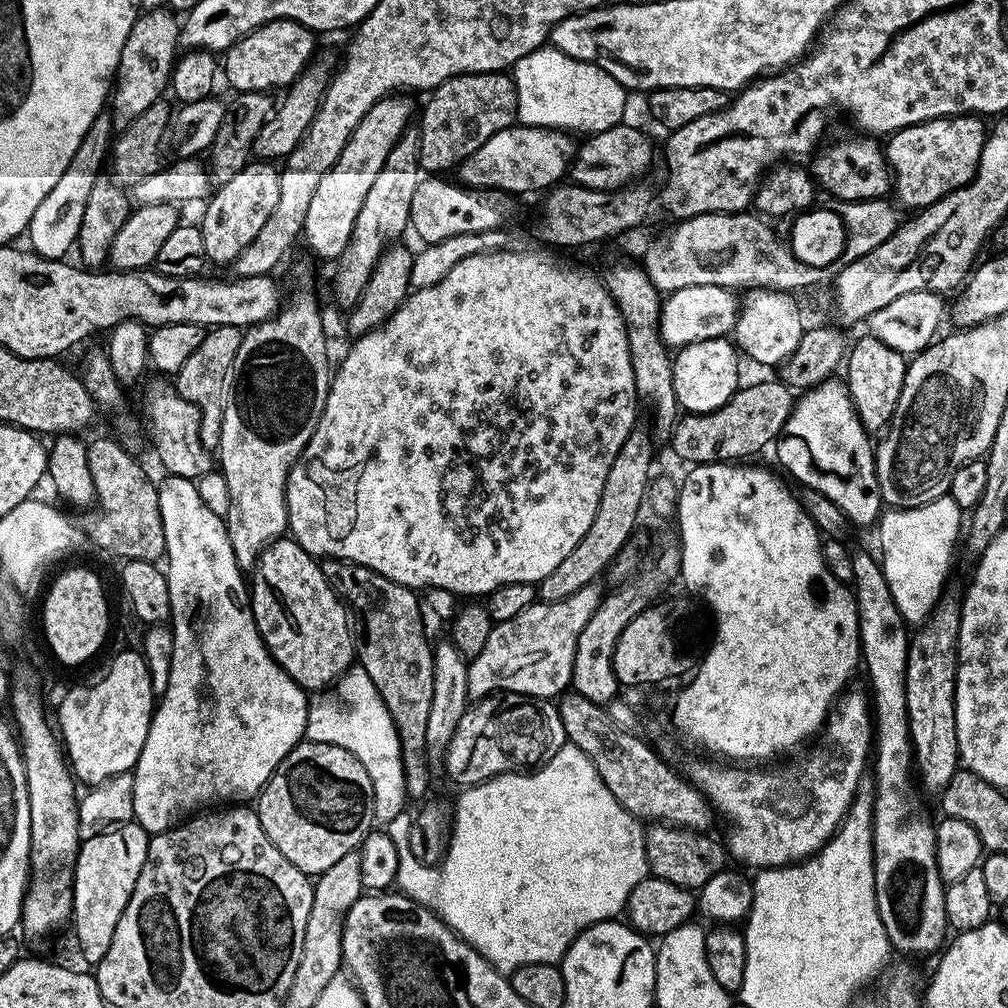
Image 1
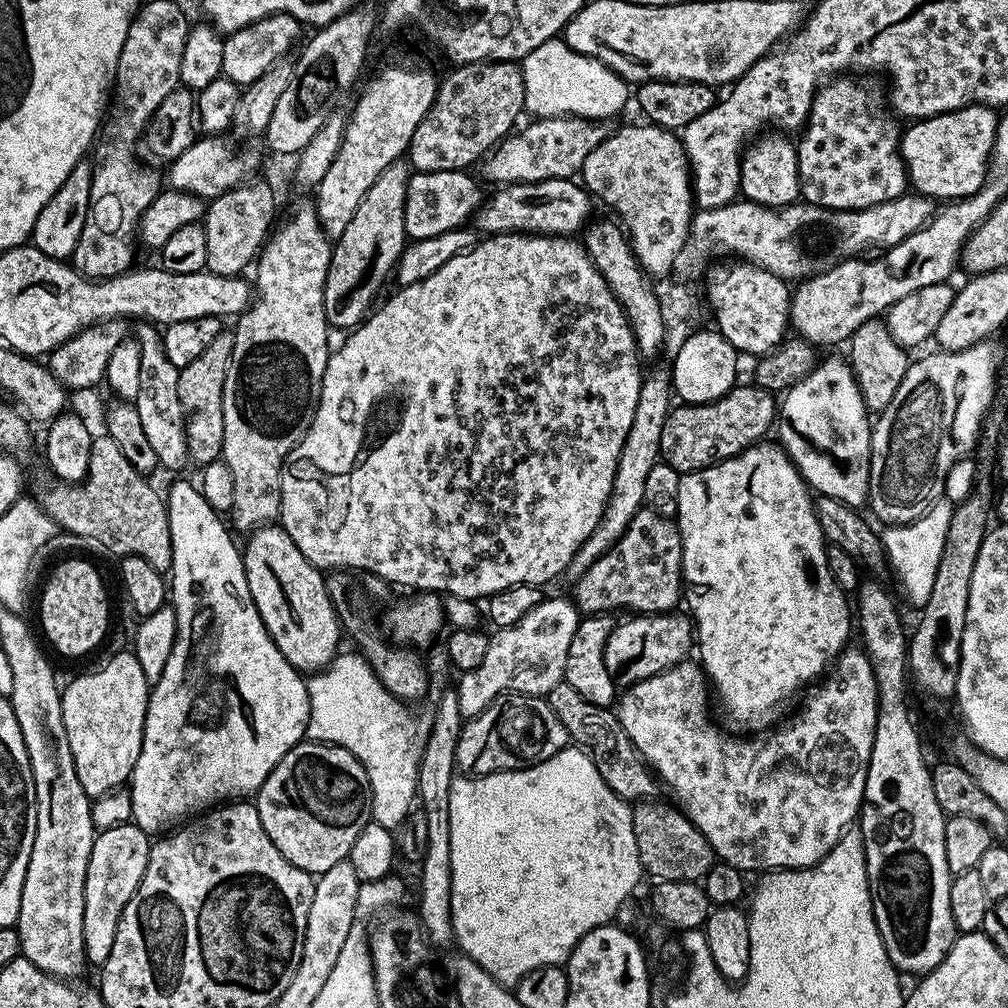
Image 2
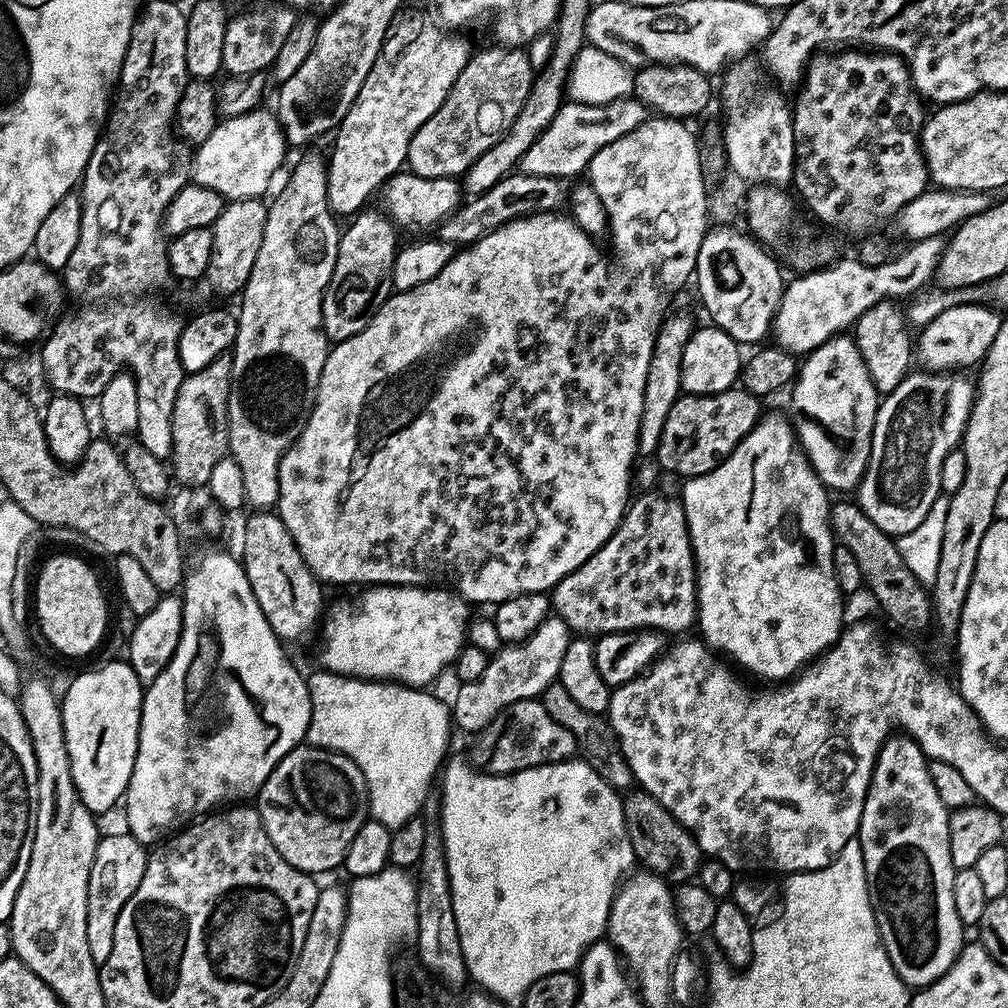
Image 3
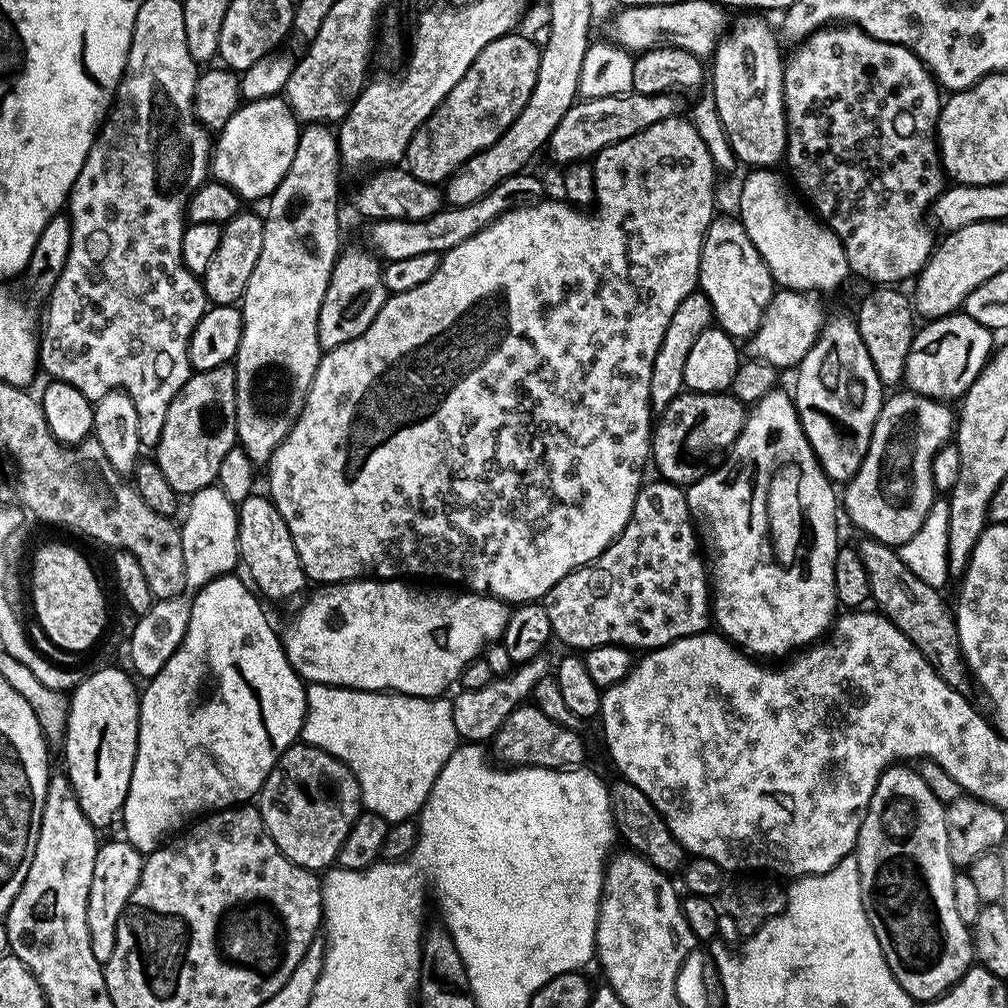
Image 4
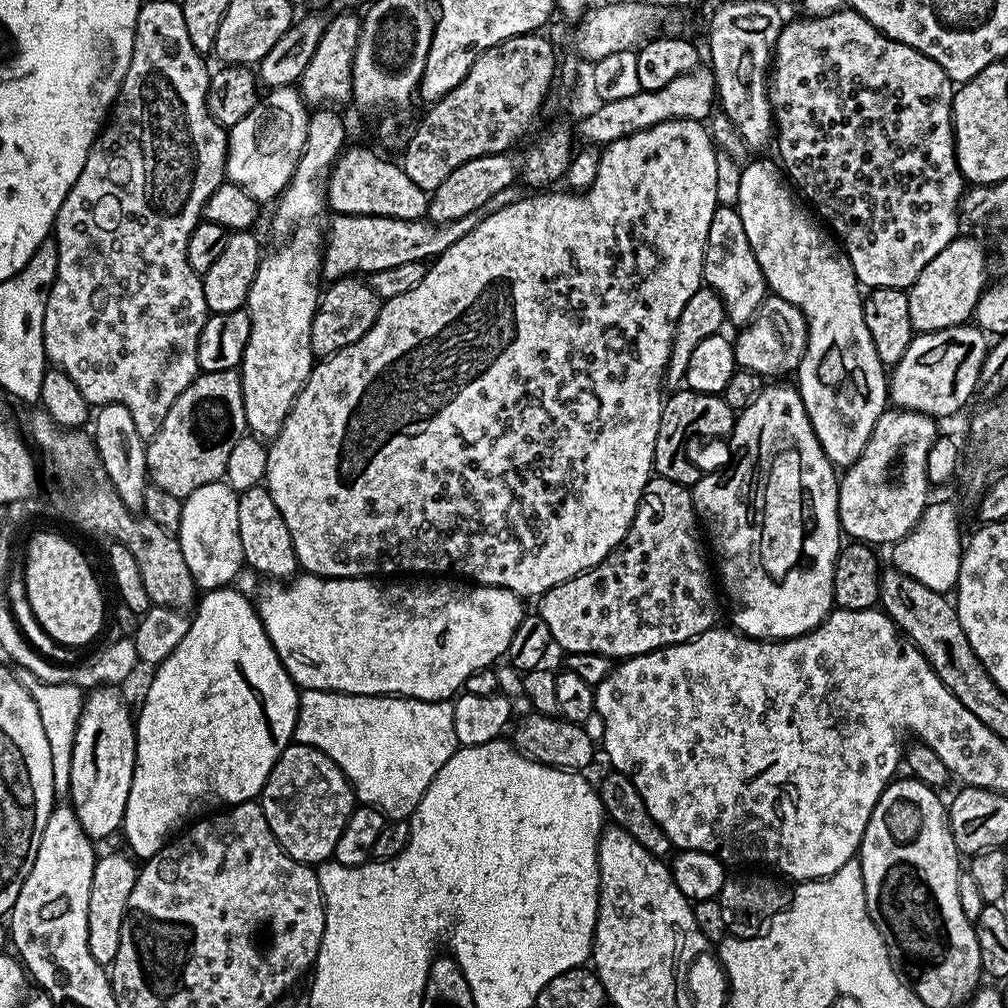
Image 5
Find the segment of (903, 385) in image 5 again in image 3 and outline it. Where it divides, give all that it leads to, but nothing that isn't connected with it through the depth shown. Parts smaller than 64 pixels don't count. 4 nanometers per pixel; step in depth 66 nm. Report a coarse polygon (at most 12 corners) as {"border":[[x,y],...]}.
{"border":[[958,302],[918,336],[937,374],[975,369],[1001,313]]}

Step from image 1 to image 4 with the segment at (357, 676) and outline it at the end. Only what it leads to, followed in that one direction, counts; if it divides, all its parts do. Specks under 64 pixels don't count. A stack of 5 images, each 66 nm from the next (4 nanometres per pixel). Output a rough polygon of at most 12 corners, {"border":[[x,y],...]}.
{"border":[[308,684],[299,739],[361,805],[419,813],[460,740],[452,700]]}

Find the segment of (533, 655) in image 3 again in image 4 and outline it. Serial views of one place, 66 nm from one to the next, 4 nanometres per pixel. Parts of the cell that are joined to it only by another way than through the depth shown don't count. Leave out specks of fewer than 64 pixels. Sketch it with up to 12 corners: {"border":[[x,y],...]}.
{"border":[[537,658],[457,691],[454,730],[488,742],[532,695],[550,664]]}

